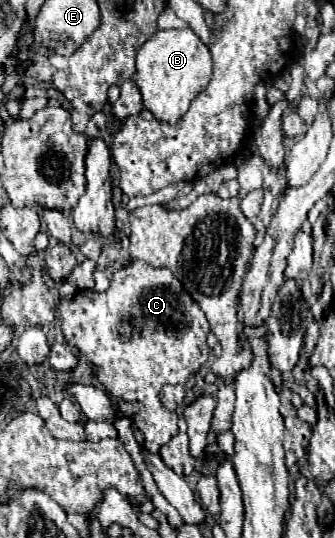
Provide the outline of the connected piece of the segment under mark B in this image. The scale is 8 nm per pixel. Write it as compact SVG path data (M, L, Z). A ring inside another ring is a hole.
M191 28L157 30L137 54L135 84L143 94L143 106L161 122L177 122L189 108L191 100L203 92L211 80L211 52Z

